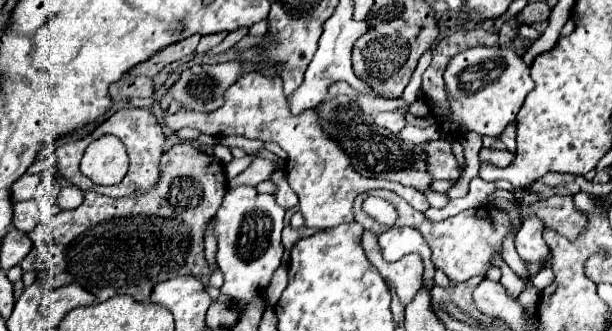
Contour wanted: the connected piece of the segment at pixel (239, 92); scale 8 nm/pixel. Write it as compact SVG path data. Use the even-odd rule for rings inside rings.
M248 75L244 81L236 81L224 93L224 105L214 113L198 113L180 109L174 115L166 117L166 127L178 131L182 127L194 127L200 133L208 133L214 137L226 135L242 135L248 139L260 141L276 141L288 155L286 159L286 179L292 191L298 195L298 211L304 217L306 227L320 227L330 229L342 223L354 221L352 205L356 195L366 193L370 189L390 189L408 201L416 211L426 211L430 207L424 193L416 191L414 187L404 187L400 183L384 181L384 179L364 179L360 177L346 157L346 153L326 137L322 131L316 111L304 111L298 117L292 117L288 109L286 97L282 97L282 81L278 77L264 77L264 75ZM308 205L310 205L310 221L308 221Z

